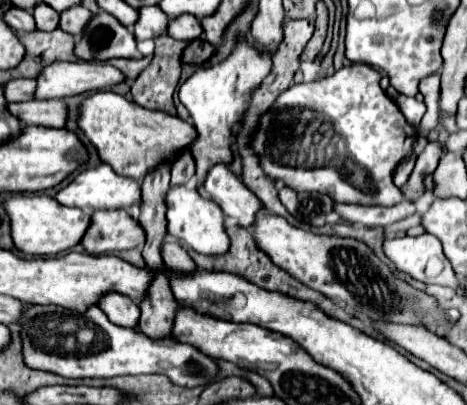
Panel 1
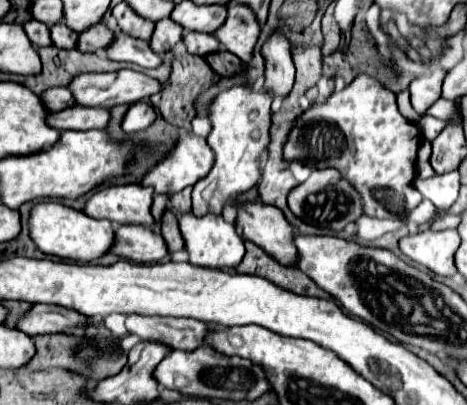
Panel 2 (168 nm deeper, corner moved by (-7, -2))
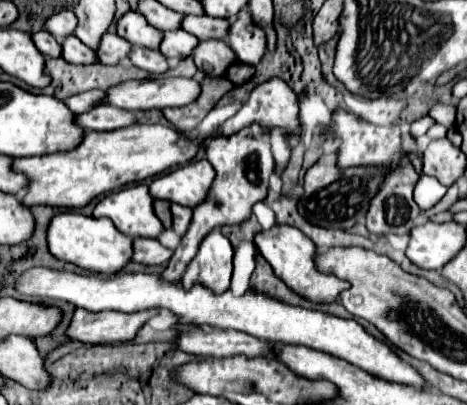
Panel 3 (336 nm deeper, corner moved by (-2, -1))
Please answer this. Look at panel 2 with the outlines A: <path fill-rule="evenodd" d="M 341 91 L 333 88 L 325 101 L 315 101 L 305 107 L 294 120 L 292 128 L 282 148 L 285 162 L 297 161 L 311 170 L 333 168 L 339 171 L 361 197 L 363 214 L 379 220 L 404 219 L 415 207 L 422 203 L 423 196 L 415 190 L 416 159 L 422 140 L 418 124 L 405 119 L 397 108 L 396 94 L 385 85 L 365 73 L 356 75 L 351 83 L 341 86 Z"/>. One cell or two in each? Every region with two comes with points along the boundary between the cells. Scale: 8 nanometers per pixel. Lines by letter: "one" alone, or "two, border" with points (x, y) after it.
A: one

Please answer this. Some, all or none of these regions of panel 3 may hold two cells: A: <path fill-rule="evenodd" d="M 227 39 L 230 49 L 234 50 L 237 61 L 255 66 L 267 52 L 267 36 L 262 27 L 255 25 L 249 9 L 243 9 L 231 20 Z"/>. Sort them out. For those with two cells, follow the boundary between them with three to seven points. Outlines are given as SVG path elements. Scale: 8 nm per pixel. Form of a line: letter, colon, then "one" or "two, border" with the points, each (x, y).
A: one

